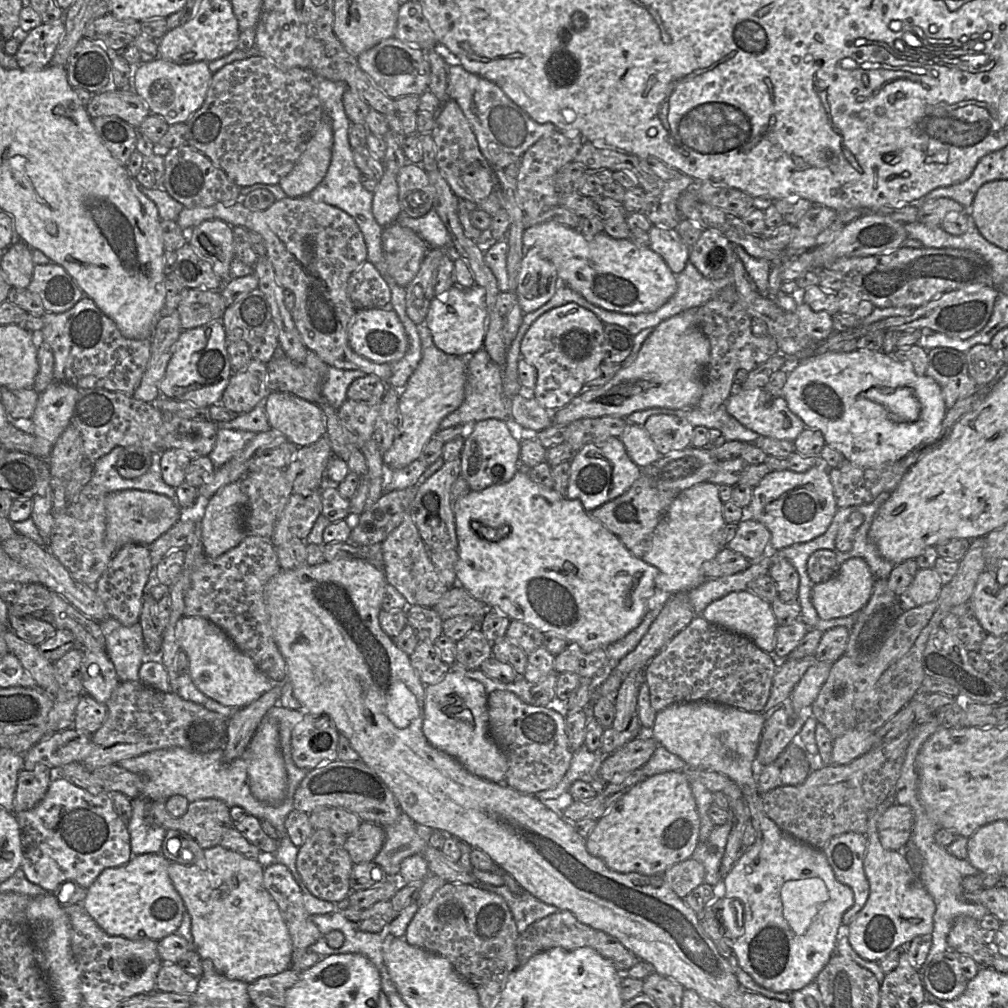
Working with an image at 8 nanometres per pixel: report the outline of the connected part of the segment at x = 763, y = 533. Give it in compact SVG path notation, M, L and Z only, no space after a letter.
M753 519L740 520L735 536L726 547L749 560L756 560L770 550L770 538L769 530L762 523Z

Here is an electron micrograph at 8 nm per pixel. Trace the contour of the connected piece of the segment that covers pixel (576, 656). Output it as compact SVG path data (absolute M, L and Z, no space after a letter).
M571 642L564 651L555 656L554 670L557 673L572 672L580 677L592 679L606 670L606 664L605 649L585 652L577 643Z

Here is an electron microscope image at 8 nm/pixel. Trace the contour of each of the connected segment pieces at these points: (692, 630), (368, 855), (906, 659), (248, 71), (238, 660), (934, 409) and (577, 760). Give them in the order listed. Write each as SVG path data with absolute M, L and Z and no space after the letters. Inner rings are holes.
M696 616L649 663L645 682L656 712L676 703L712 701L761 713L770 696L775 670L774 654L760 650L745 636Z
M361 822L358 829L348 835L345 848L353 864L371 862L385 842L385 831L382 826L372 822Z
M983 536L971 539L969 549L959 561L959 568L952 580L942 585L933 601L904 611L875 659L859 665L842 655L832 664L826 682L811 705L812 715L826 727L832 739L850 730L877 731L920 689L925 677L922 656L927 641L941 627L941 621L952 608L971 599L977 579L985 570L985 545L986 538Z
M255 56L227 64L213 74L203 105L185 122L186 144L209 157L239 187L250 186L256 183L279 184L280 180L293 169L299 160L319 126L322 117L323 107L318 96L317 76L310 69L292 68L281 70L271 60L263 56Z
M183 616L179 620L179 646L188 658L188 674L196 688L212 700L228 707L241 709L257 700L273 686L272 682L258 669L254 661L242 653L228 635L209 620L199 616Z
M856 349L847 353L828 351L801 360L787 373L782 397L786 400L789 409L804 422L807 428L819 431L827 445L861 468L874 468L897 462L913 450L928 443L942 441L944 438L943 420L948 409L939 384L927 375L919 376L909 364L900 362L883 351L869 349ZM901 387L911 388L920 404L919 418L914 422L897 421L883 405L864 398L865 392L871 388Z
M585 745L573 752L570 767L562 780L553 788L534 794L539 800L551 800L559 798L563 793L568 792L570 786L581 777L589 773L596 761L603 762L609 754L598 750L591 752Z

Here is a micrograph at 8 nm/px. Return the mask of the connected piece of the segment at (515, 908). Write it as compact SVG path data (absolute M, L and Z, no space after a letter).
M475 884L471 886L500 895L512 912L519 934L523 933L532 923L558 911L555 906L540 901L528 892L515 894L505 885Z

